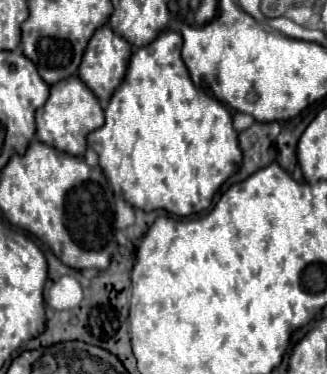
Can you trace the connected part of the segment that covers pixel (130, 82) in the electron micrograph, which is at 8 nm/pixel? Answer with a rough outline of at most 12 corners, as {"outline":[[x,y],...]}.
{"outline":[[181,34],[137,48],[87,134],[113,192],[189,216],[241,166]]}

